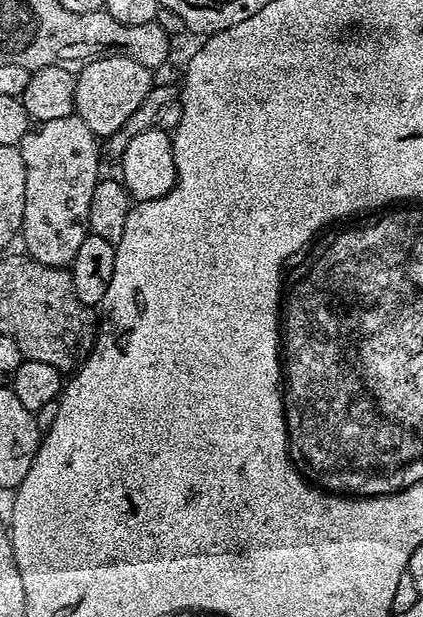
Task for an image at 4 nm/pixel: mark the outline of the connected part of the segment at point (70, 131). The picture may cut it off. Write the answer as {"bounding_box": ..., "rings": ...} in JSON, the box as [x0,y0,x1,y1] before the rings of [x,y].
{"bounding_box":[20,114,100,268],"rings":[[[77,114],[68,118],[52,118],[52,122],[35,123],[24,134],[20,145],[24,154],[24,222],[20,233],[21,243],[26,243],[25,255],[46,266],[66,268],[74,263],[76,250],[88,234],[88,206],[92,206],[92,190],[96,190],[100,173],[98,173],[98,152],[100,156],[99,137],[84,126]]]}

